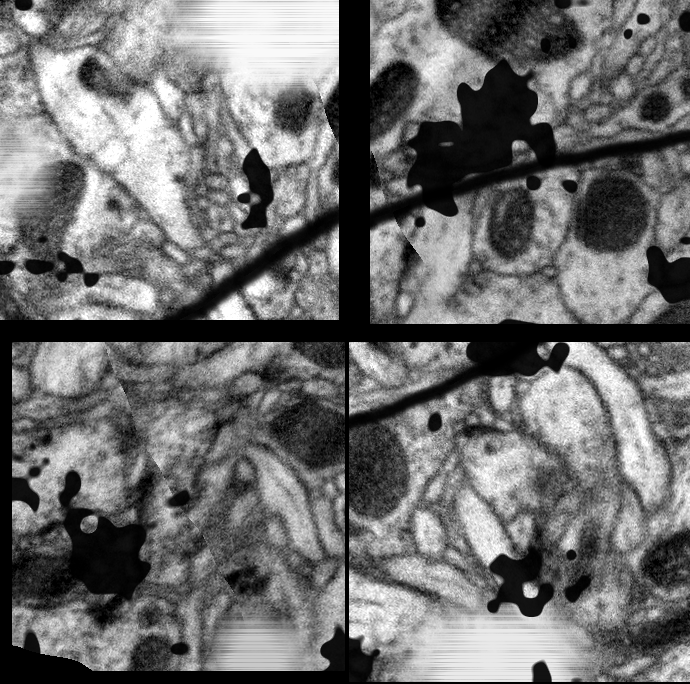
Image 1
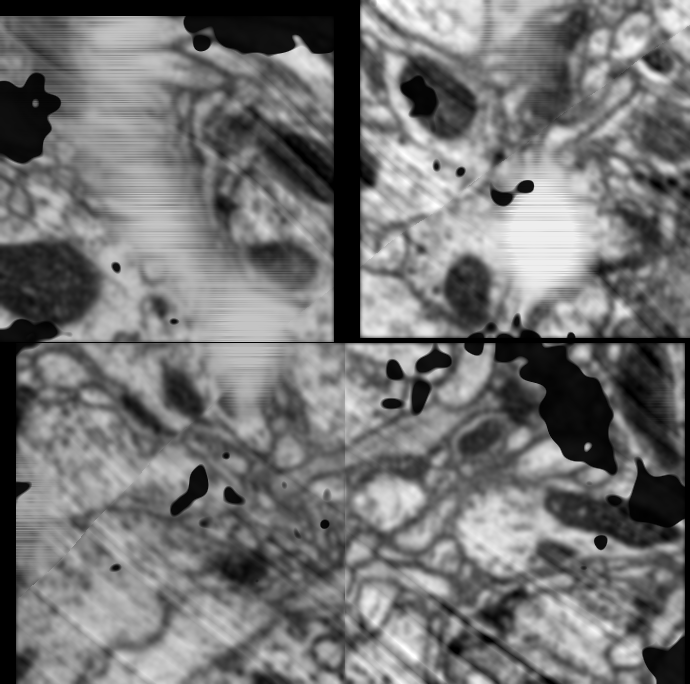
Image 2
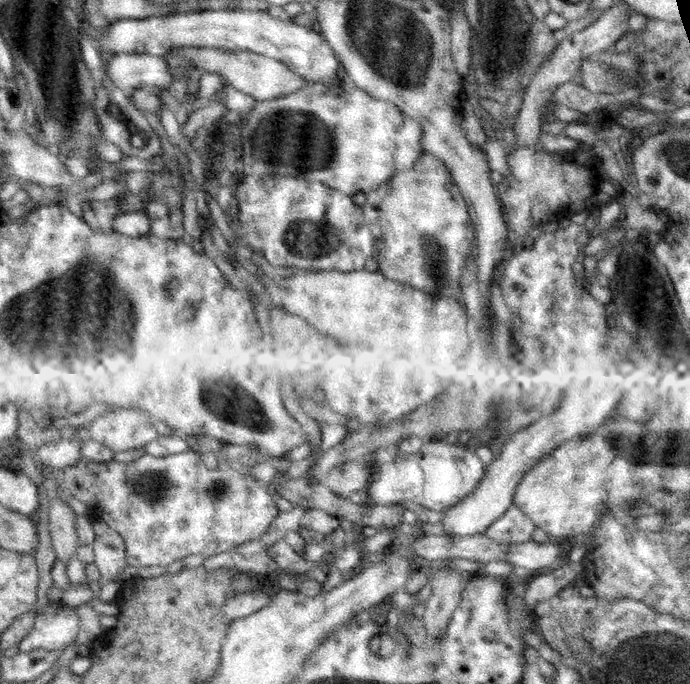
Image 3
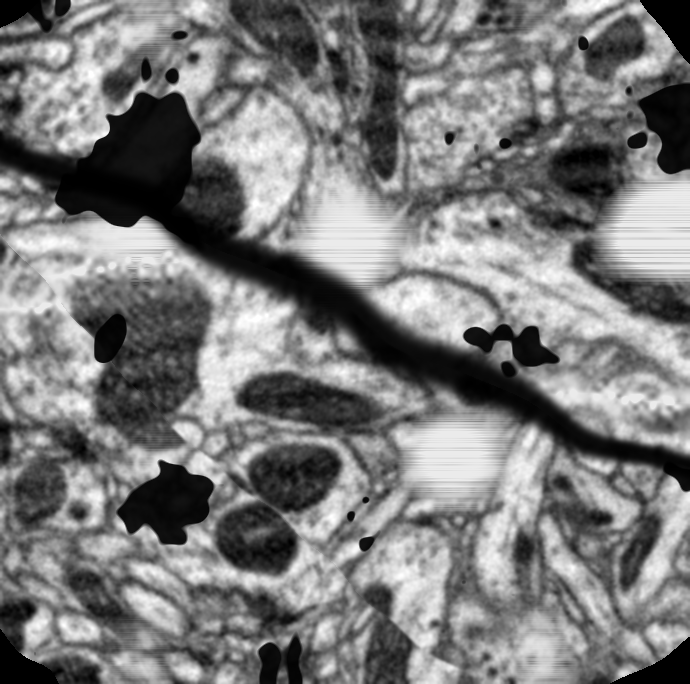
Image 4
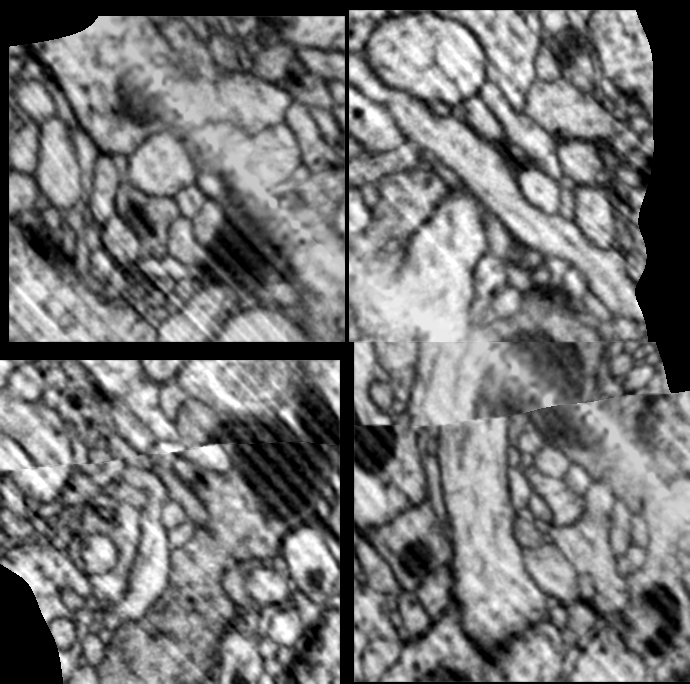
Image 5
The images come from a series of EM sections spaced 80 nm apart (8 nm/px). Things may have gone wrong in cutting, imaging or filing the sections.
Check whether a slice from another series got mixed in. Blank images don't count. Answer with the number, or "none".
5

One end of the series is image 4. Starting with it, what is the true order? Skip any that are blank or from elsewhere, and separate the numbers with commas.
4, 1, 3, 2

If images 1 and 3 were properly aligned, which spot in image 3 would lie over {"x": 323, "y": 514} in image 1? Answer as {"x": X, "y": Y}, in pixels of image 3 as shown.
{"x": 574, "y": 22}

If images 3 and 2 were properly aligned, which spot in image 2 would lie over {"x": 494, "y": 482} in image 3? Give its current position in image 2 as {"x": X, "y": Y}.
{"x": 431, "y": 512}

